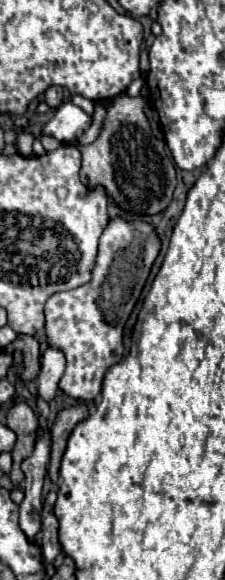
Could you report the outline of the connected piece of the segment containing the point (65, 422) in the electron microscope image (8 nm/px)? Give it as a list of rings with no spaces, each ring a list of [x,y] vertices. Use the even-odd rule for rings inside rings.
[[[75,405],[69,409],[63,409],[57,417],[57,421],[51,427],[51,437],[53,437],[53,445],[51,445],[51,463],[49,463],[49,479],[53,483],[57,483],[59,479],[59,465],[61,465],[61,457],[65,453],[67,447],[67,439],[71,435],[71,431],[75,429],[75,425],[79,421],[85,421],[89,417],[87,407],[85,405]]]

